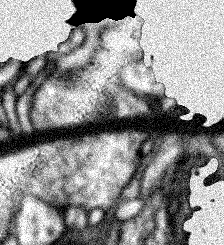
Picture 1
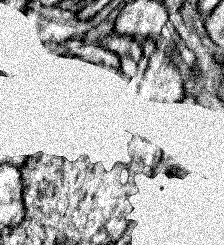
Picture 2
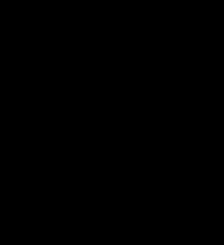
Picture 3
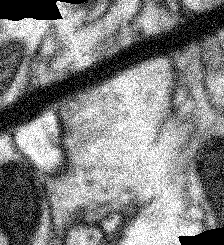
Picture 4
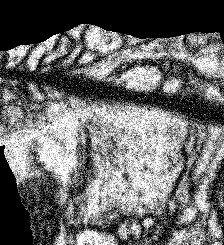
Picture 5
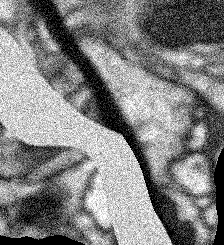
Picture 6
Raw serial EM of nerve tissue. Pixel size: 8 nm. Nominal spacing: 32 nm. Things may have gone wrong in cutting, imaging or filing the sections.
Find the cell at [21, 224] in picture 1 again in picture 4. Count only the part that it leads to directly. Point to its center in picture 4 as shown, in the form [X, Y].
[81, 243]

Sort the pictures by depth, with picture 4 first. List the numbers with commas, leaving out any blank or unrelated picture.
4, 2, 6, 5, 1

